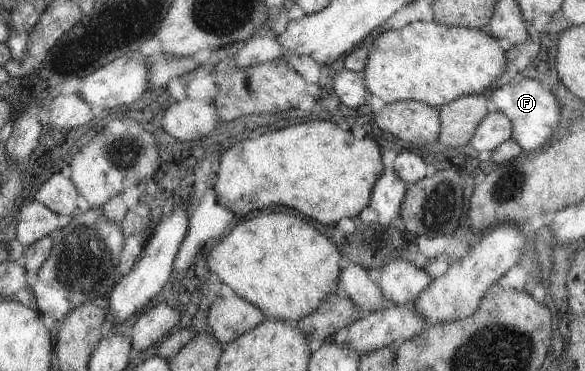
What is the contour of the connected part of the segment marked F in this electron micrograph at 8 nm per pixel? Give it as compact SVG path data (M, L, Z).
M518 78L504 84L493 90L490 100L495 104L496 110L511 123L511 139L527 152L544 147L561 119L561 108L557 98L548 89L543 89L538 79Z

